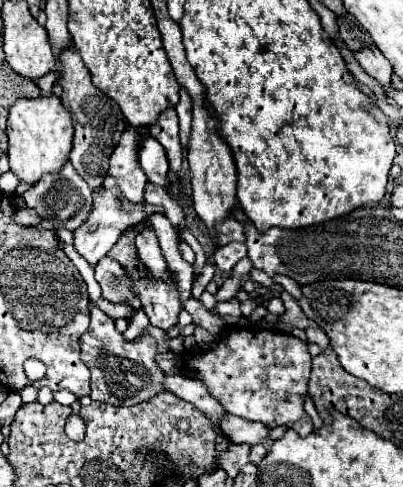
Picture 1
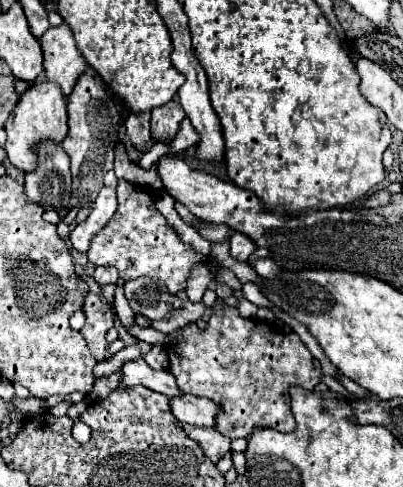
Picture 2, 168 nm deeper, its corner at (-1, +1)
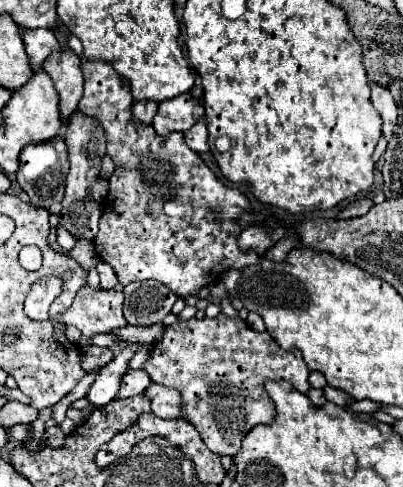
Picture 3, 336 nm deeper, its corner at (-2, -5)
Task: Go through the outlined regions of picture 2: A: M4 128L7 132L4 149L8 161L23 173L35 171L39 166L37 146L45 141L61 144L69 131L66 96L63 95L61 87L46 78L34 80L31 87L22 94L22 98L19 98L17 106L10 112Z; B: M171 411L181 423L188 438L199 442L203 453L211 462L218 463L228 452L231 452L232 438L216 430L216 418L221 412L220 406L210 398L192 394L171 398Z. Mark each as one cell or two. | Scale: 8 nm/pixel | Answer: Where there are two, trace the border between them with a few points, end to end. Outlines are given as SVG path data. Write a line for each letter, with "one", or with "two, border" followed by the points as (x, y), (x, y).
A: one
B: two, border (181, 424), (183, 422), (196, 426), (215, 427)

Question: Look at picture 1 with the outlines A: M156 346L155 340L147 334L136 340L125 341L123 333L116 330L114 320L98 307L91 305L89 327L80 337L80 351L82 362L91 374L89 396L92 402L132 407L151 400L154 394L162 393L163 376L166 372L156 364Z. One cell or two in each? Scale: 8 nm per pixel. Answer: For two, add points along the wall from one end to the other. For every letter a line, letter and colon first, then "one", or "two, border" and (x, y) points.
A: one

